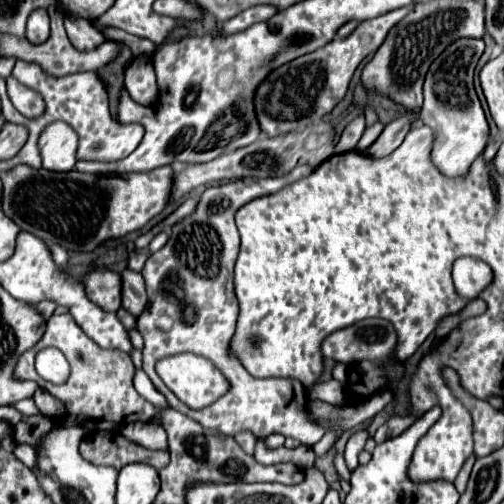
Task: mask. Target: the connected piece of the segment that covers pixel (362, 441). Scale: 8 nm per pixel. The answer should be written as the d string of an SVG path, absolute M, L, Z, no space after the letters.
M362 429L362 431L356 431L350 439L348 439L348 443L346 443L346 449L344 449L344 455L346 455L346 465L348 465L348 469L352 471L352 469L356 469L356 463L358 463L358 453L364 449L364 445L366 445L366 441L368 441L368 431L366 429Z

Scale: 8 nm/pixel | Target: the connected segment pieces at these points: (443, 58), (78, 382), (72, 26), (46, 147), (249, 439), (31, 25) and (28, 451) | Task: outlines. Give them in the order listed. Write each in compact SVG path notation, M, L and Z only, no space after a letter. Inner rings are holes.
M462 39L452 43L452 47L448 47L432 63L424 81L424 105L420 109L420 119L434 131L430 157L434 167L452 179L464 177L490 141L490 127L472 83L474 67L482 51L482 39Z
M70 313L64 315L52 315L46 323L46 331L42 339L34 345L34 349L26 351L18 360L14 371L16 379L34 379L44 391L48 391L52 397L62 401L62 393L66 393L66 411L70 415L84 415L88 419L96 421L112 421L116 425L136 423L136 421L150 421L150 417L158 415L158 409L148 403L144 397L140 397L132 385L134 377L134 363L130 355L118 353L118 351L106 351L98 349L94 341L82 333L78 323ZM44 347L56 347L64 353L64 357L70 363L70 379L64 385L52 385L46 383L34 369L34 357Z
M68 15L64 19L64 27L66 27L70 43L78 51L94 51L106 41L104 35L88 19L80 19L80 17Z
M54 121L46 125L40 139L40 153L44 157L44 167L50 171L70 171L76 163L78 135L74 129L62 121Z
M238 433L238 437L234 437L236 443L248 453L248 455L254 455L254 449L256 449L256 437L252 433Z
M36 9L30 17L28 17L28 25L26 25L26 39L34 45L44 43L50 35L50 21L48 21L48 13L46 9Z
M16 445L16 449L14 449L14 455L22 461L22 463L26 463L28 467L34 467L34 463L36 463L36 451L30 447L30 445Z

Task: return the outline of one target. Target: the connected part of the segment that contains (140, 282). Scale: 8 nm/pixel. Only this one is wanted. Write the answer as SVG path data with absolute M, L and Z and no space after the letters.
M126 269L122 273L124 287L122 287L122 307L128 309L134 317L140 317L148 307L148 295L146 295L146 283L142 273L134 273Z

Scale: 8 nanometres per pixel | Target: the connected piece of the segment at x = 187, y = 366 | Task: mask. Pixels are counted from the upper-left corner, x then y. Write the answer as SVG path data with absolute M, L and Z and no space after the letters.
M187 353L184 358L190 363L182 363L182 355L160 359L156 363L156 373L186 405L200 409L228 391L228 381L210 361L192 353Z

